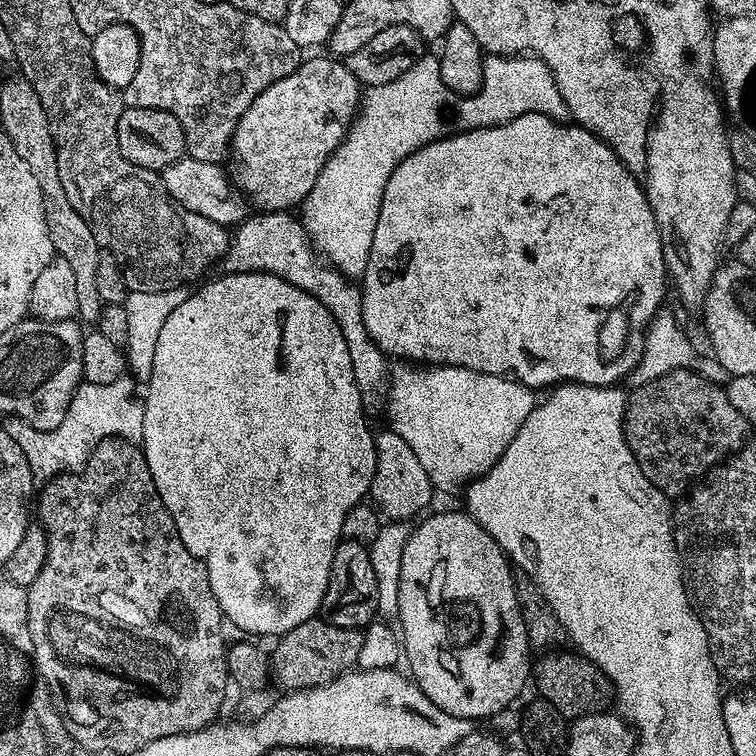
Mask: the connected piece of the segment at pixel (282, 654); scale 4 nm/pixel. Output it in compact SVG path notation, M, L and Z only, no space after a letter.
M313 618L302 622L302 626L294 626L284 636L275 641L276 649L270 652L270 676L284 687L284 690L299 690L302 688L316 688L319 684L329 684L343 672L349 671L356 664L358 650L362 650L363 631L358 628L343 628L327 624L322 618Z

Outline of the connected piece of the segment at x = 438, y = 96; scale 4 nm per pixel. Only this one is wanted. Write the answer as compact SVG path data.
M531 54L485 55L484 81L473 96L458 98L456 93L444 85L440 77L440 61L436 58L419 60L417 64L410 66L410 70L406 70L406 74L402 74L402 78L394 78L394 82L368 88L360 97L360 109L356 112L352 125L348 127L344 141L336 147L334 154L330 154L326 166L322 166L322 174L318 174L318 182L314 182L314 190L306 194L298 209L306 234L312 239L316 251L343 276L363 277L366 262L370 262L370 246L374 242L374 226L378 226L382 194L398 162L443 136L455 136L458 132L469 132L475 128L489 128L495 124L510 122L522 114L546 114L561 122L569 119L568 107L558 90L558 82L554 82L554 74L537 56Z

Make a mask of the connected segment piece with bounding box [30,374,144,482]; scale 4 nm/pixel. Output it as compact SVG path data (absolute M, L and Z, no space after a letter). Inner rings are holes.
M131 375L119 376L114 382L105 384L88 384L76 389L74 398L66 410L66 418L62 418L62 426L46 432L46 443L44 449L40 451L46 459L36 460L36 464L30 464L30 470L37 481L47 482L53 480L55 476L61 476L63 472L75 472L84 467L84 463L92 456L94 449L103 442L119 438L121 440L131 440L140 442L144 439L144 401L141 393L136 393L137 381ZM54 438L60 439L60 444L55 444Z

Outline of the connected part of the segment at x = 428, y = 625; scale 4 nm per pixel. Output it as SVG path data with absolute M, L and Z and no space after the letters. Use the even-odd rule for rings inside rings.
M436 512L433 516L425 515L420 525L409 531L408 541L402 550L400 559L400 581L398 582L398 632L402 637L402 656L408 660L407 671L417 686L438 706L438 710L446 710L446 714L454 714L454 718L466 718L473 722L484 720L487 716L496 716L503 708L508 708L520 696L520 691L530 684L530 645L526 638L526 626L522 622L522 610L516 597L516 577L513 565L504 551L494 542L494 538L476 520L475 516L464 512Z

